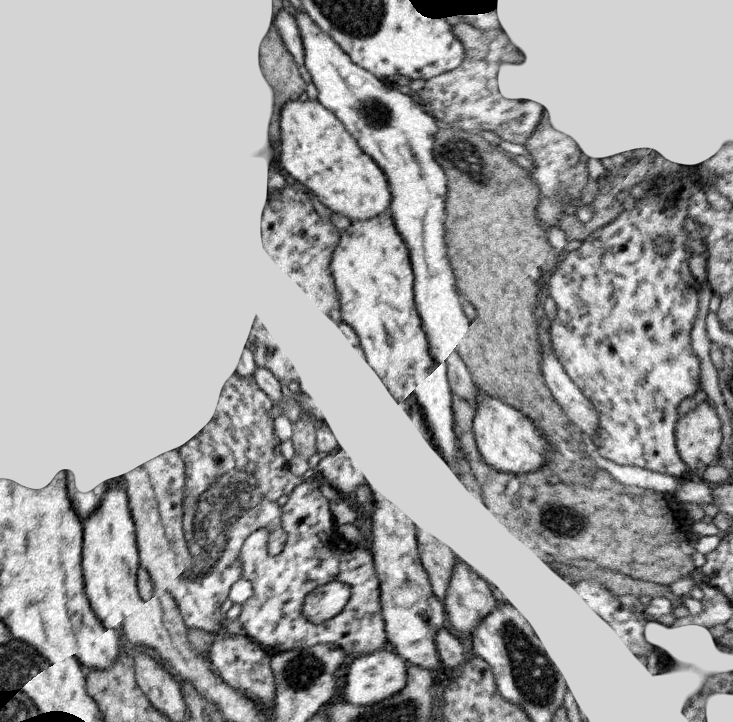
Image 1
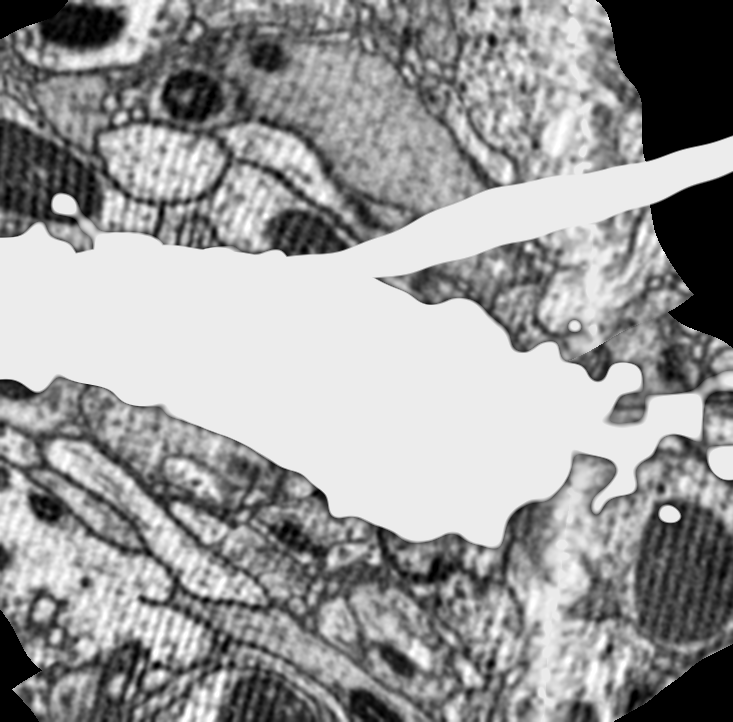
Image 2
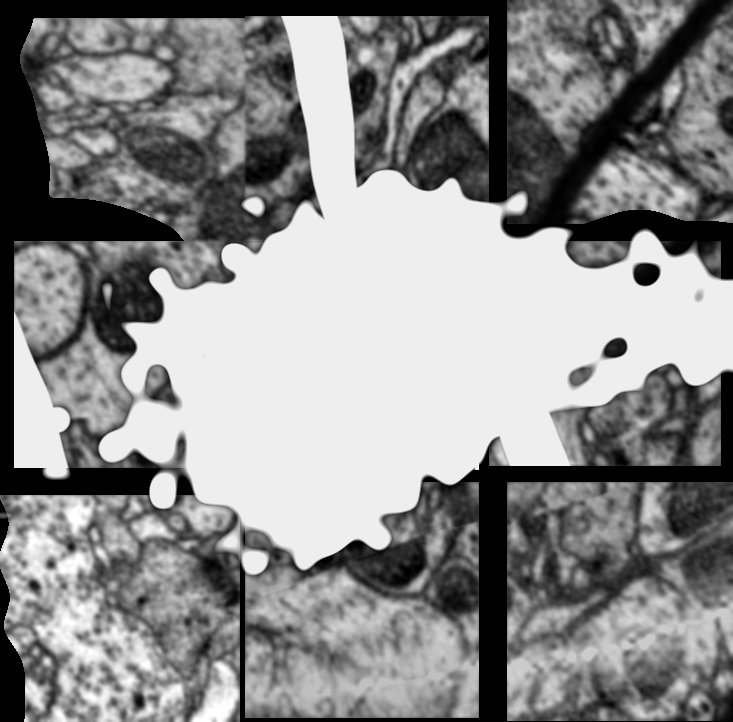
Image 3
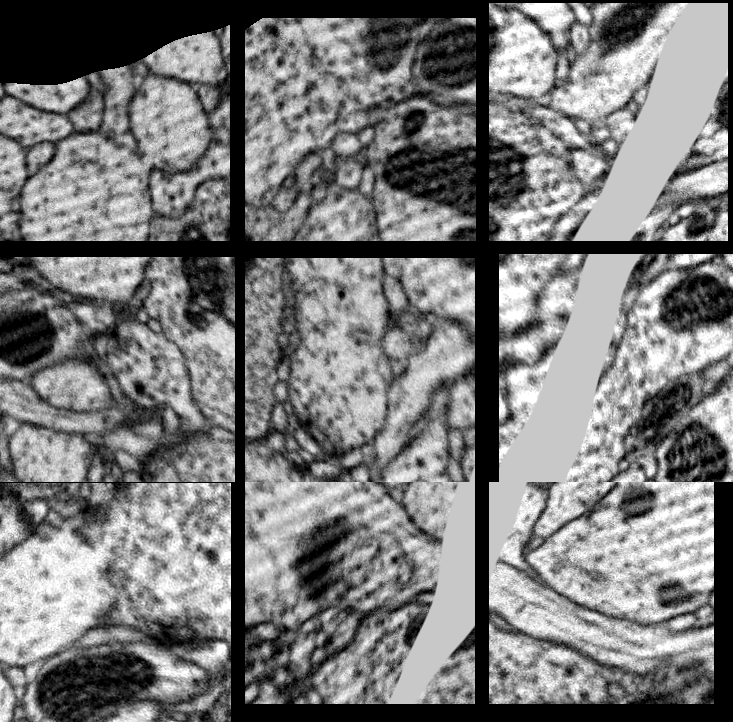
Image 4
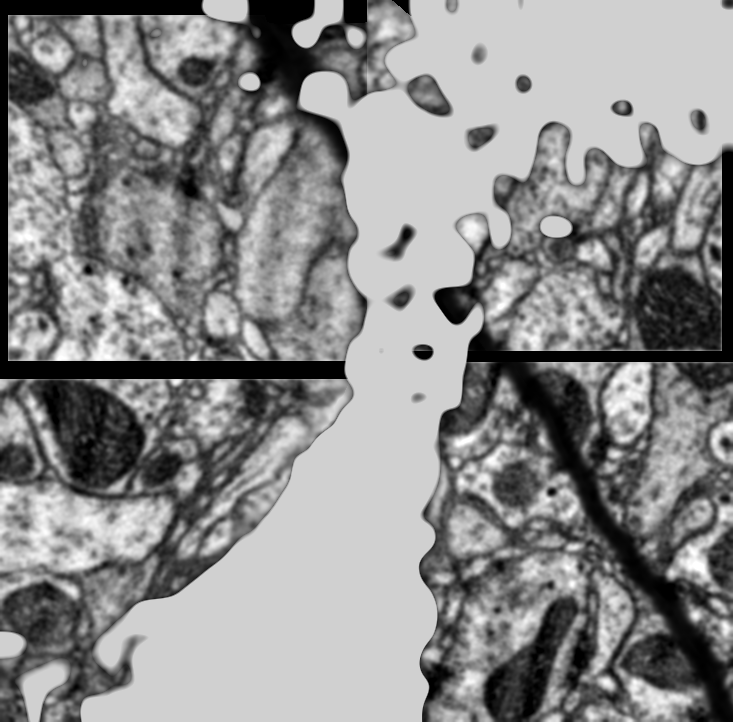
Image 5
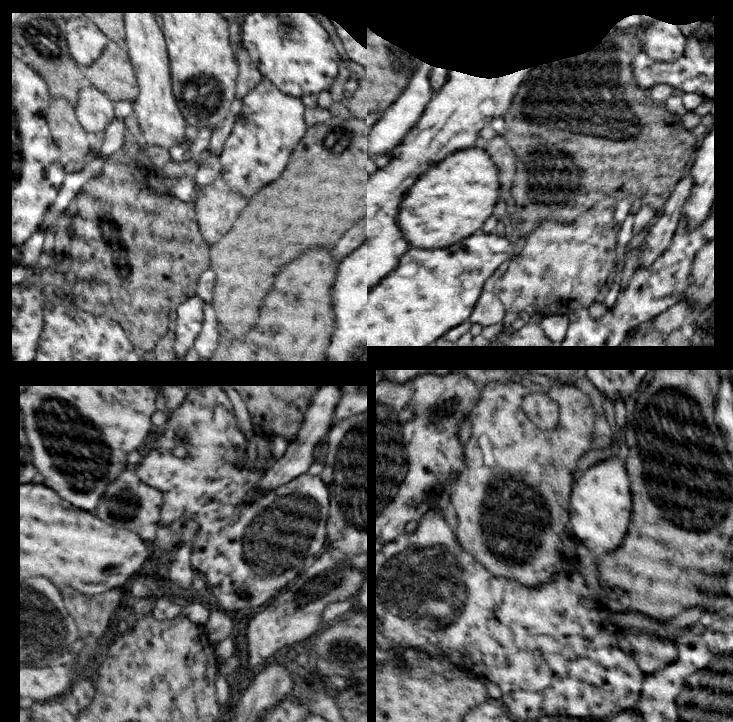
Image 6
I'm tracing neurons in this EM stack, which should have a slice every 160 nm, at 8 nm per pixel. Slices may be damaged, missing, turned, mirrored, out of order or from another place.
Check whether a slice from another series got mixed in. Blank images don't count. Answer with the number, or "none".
4

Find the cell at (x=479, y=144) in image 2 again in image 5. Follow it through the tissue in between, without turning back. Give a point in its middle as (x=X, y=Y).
(x=222, y=318)

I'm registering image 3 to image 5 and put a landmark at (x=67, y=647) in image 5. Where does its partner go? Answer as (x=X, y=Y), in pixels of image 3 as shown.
(x=178, y=62)

